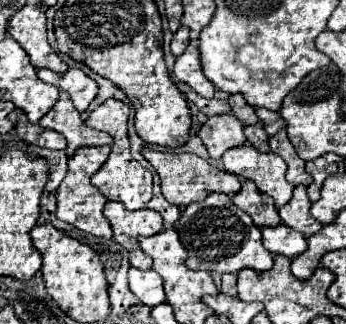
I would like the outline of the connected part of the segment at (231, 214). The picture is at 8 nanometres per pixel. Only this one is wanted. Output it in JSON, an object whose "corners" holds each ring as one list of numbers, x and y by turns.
{"corners":[[214,193,202,203,190,203,184,209,180,221,174,225,180,233,182,245,188,251,186,265,194,271,218,271,218,273,238,273,242,269,268,271,272,267,272,253,264,249,260,229,254,227,252,219,242,213,228,195]]}

